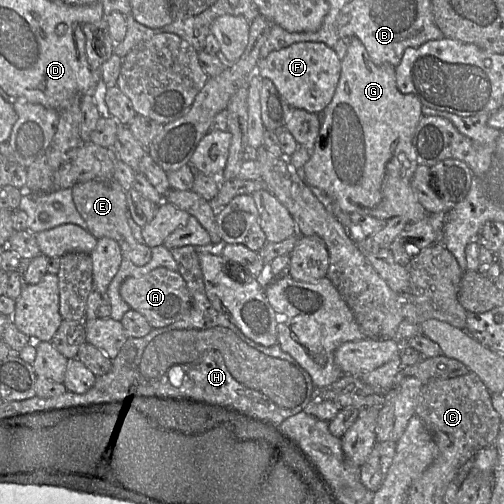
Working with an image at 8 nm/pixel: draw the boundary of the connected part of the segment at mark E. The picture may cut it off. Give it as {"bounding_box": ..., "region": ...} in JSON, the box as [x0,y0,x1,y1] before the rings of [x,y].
{"bounding_box":[72,178,151,266],"region":[[[113,178],[111,180],[89,180],[78,182],[72,188],[73,201],[77,211],[87,224],[87,230],[96,238],[108,237],[115,240],[126,257],[136,266],[143,266],[151,259],[151,248],[139,243],[127,222],[125,190]]]}

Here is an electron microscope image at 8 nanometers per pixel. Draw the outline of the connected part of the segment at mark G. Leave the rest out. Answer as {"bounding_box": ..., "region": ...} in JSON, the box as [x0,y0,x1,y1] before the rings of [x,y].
{"bounding_box":[301,37,429,224],"region":[[[351,37],[341,73],[331,102],[321,114],[318,137],[313,154],[301,170],[305,182],[328,203],[345,213],[369,215],[380,220],[401,217],[407,224],[416,223],[429,215],[418,202],[411,181],[419,165],[412,146],[413,136],[423,116],[422,103],[414,94],[402,93],[396,85],[395,67],[389,63],[374,64],[357,37]]]}

